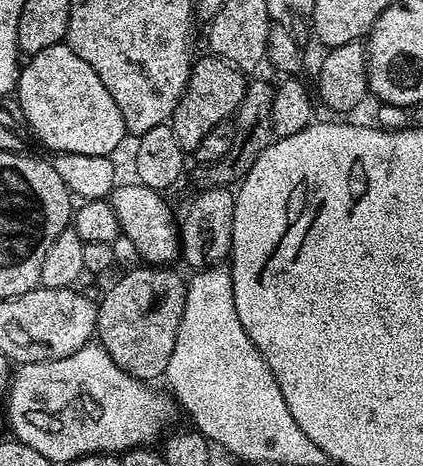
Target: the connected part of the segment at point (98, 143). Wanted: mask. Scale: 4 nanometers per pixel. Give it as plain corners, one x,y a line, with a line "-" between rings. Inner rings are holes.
65,44
44,48
44,52
25,59
18,71
16,99
26,117
25,125
34,129
35,136
51,152
104,157
112,153
128,133
124,116
120,116
116,100
112,100
100,76

